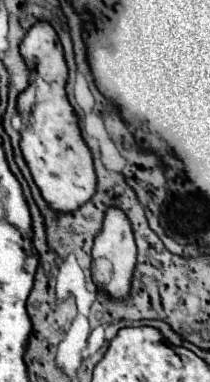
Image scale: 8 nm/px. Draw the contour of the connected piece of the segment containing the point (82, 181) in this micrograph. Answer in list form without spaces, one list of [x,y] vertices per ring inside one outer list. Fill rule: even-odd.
[[[36,21],[20,45],[26,65],[30,71],[34,67],[30,87],[18,97],[18,113],[24,119],[24,127],[20,129],[20,147],[42,197],[50,203],[50,207],[56,211],[76,211],[94,195],[96,173],[92,153],[82,139],[78,115],[66,95],[68,65],[64,49],[56,43],[56,37],[58,35],[48,21]]]

